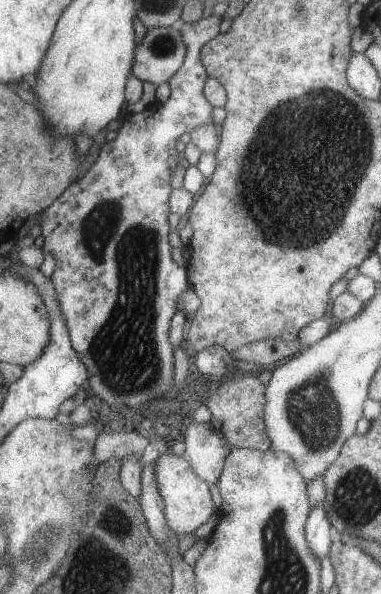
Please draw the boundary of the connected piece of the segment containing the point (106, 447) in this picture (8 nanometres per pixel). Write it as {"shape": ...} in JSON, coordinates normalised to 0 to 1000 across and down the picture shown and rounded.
{"shape":[[[336,719],[315,729],[291,729],[273,726],[265,729],[252,742],[252,774],[249,778],[265,781],[286,773],[318,773],[339,766],[360,766],[381,761],[381,754],[391,751],[391,736],[383,731],[370,734],[360,727]]]}

